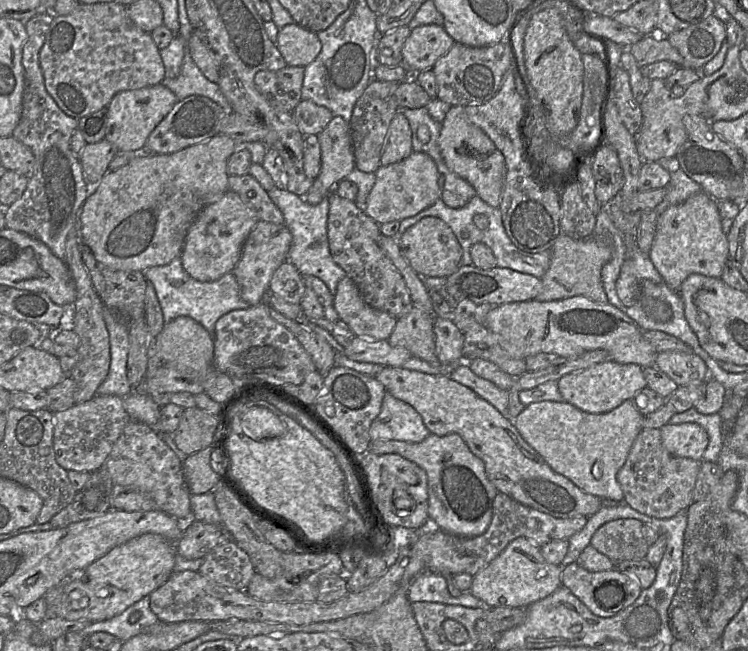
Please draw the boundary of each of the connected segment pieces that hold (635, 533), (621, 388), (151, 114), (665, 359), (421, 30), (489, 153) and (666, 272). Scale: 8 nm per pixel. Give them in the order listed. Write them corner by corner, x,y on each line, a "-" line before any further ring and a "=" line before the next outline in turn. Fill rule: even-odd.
617,519
600,526
590,546
604,554
614,565
645,558
649,545
642,533
643,523
636,519
=
609,360
579,372
568,373
559,379
557,384
564,401
586,412
600,414
613,410
646,388
647,382
643,371
644,368
637,364
622,364
=
161,83
117,93
106,107
104,139
114,144
120,153
142,150
149,134
177,101
175,94
=
658,352
653,367
666,373
678,386
701,383
709,379
705,361
693,352
=
428,24
411,30
402,47
402,65
412,74
431,69
455,44
443,26
=
451,106
441,122
438,145
449,170
467,180
486,203
498,207
506,176
505,158
488,135
469,120
465,106
=
701,191
680,204
670,206
660,214
657,219
656,233
649,251
649,257
661,275
663,282
678,292
684,280
694,273
721,278
723,268
729,259
729,244
727,235
722,229
717,201

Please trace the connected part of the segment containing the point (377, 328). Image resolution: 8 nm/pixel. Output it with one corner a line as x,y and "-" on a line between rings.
347,275
337,284
333,306
352,334
361,338
388,340
397,322
390,314
370,307

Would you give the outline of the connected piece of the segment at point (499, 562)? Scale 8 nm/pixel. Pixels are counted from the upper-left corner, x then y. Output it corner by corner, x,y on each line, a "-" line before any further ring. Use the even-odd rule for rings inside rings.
524,537
512,540
484,569
473,576
469,592
487,607
525,609
561,585
562,566
548,563
539,546

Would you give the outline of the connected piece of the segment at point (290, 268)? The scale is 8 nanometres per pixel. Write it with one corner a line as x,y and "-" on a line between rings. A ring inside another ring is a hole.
285,261
275,270
268,288
268,293
276,294
292,304
300,304
304,291
302,274
289,261

